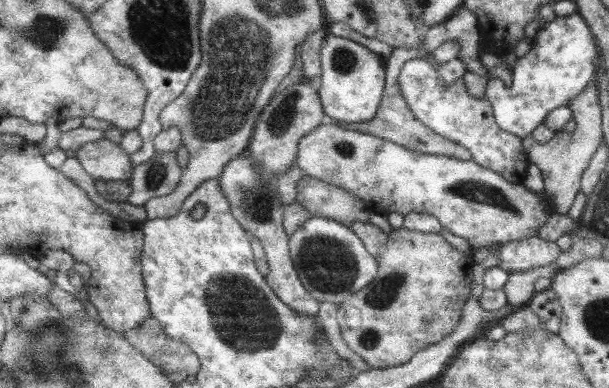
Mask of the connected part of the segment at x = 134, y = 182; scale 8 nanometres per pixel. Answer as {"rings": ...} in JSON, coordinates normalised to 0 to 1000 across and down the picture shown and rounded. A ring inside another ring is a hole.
{"rings":[[[286,392],[255,397],[246,412],[220,425],[213,469],[218,497],[207,518],[220,531],[235,531],[248,510],[286,492],[297,459],[289,402]]]}

